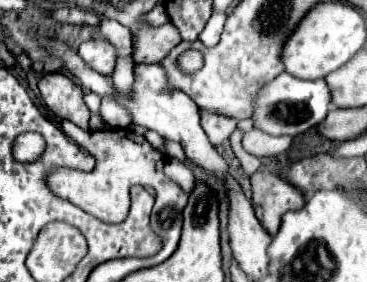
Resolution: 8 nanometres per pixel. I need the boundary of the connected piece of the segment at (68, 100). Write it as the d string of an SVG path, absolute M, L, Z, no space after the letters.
M52 72L46 74L40 82L38 82L42 100L46 102L46 106L60 118L72 120L74 124L88 128L88 118L90 118L90 110L86 108L84 100L82 100L82 88L78 88L78 84L74 84L74 80L70 80L66 74L62 72Z

